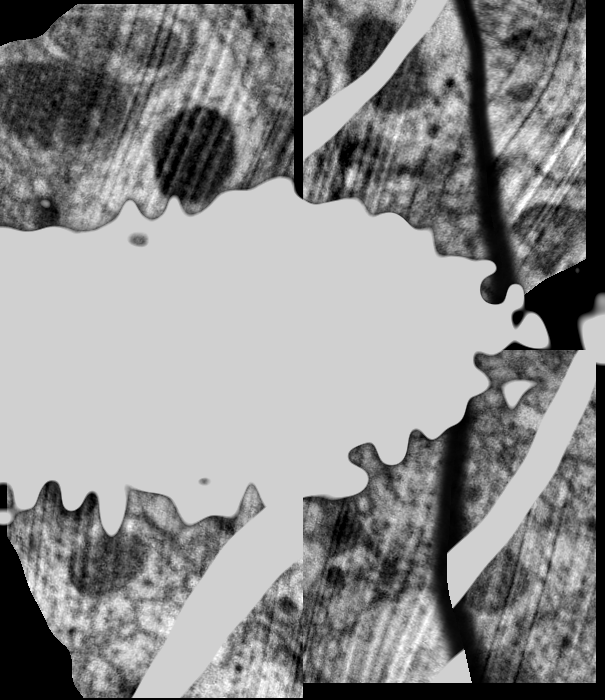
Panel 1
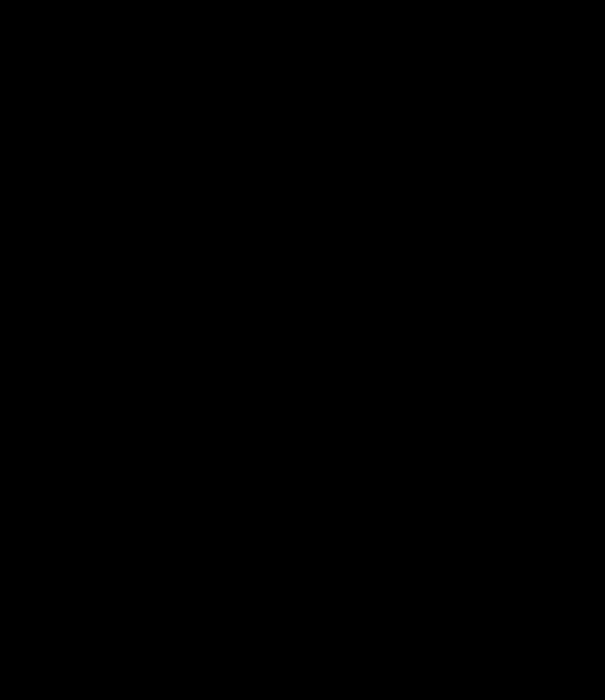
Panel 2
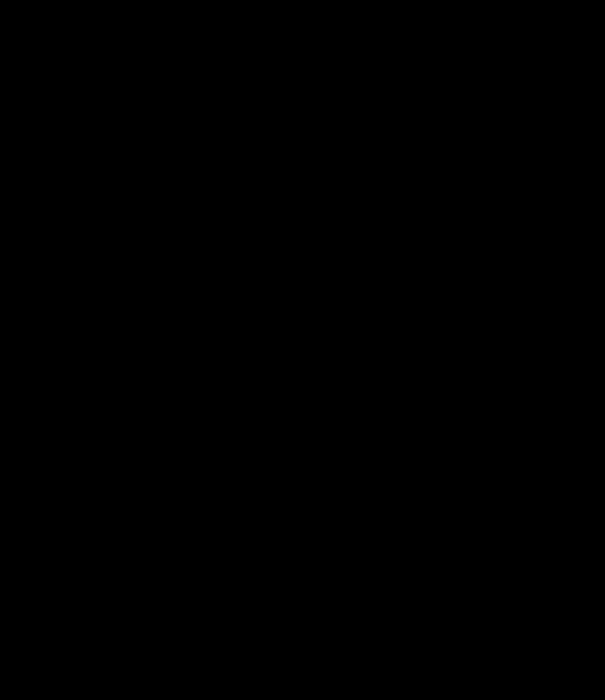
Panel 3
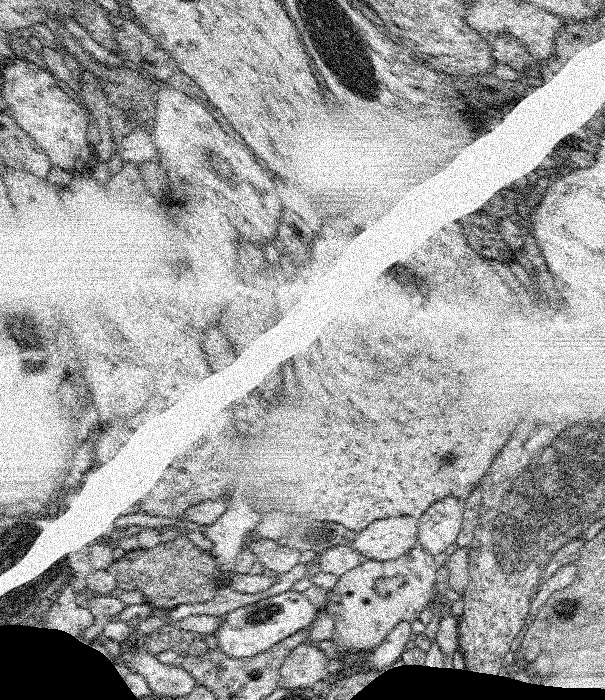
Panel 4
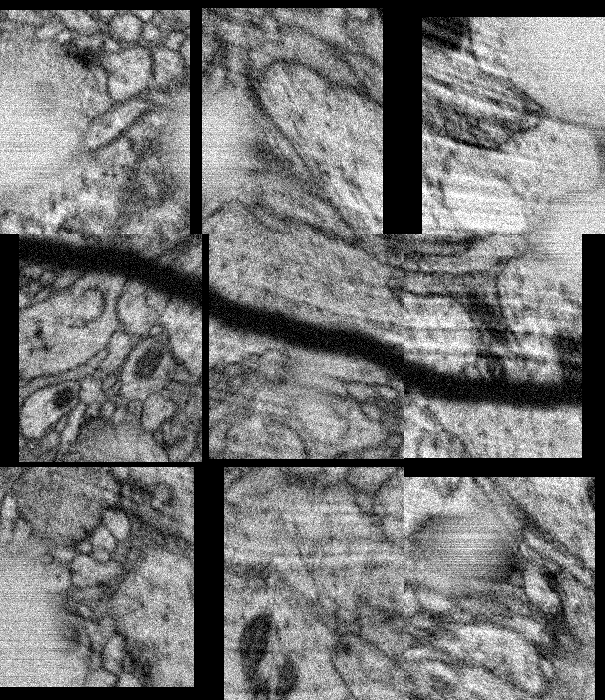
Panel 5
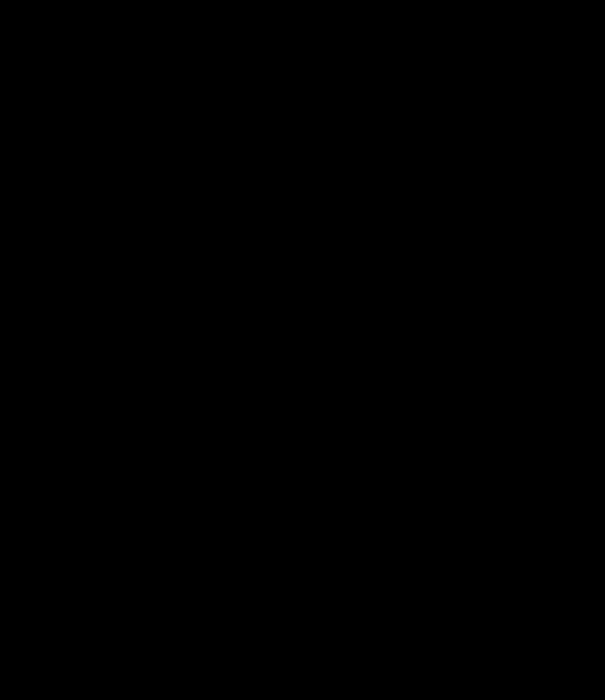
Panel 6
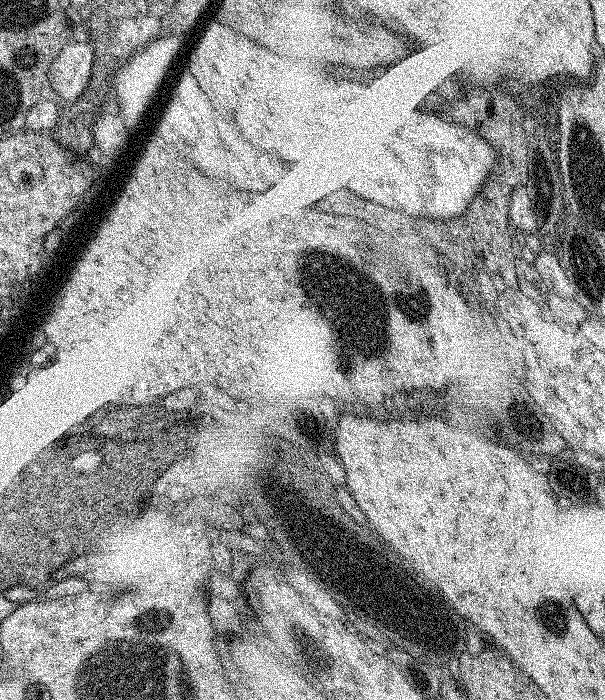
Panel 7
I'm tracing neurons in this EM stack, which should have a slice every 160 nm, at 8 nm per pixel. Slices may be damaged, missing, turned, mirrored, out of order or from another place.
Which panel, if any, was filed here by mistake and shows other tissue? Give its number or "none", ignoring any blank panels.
1

